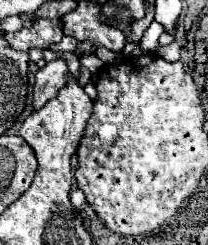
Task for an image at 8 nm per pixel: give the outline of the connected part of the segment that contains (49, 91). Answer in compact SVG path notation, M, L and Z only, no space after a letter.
M54 59L50 63L46 63L44 69L40 69L36 73L36 83L34 83L34 111L38 111L40 107L44 107L44 103L52 97L56 97L58 89L64 87L66 83L66 61L64 59Z

